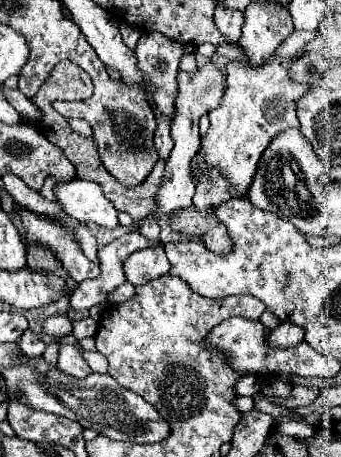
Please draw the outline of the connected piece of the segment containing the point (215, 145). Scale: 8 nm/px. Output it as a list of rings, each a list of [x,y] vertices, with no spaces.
[[[273,59],[263,67],[251,67],[231,61],[227,65],[227,87],[221,99],[221,107],[209,111],[209,129],[201,135],[201,147],[197,155],[207,167],[215,167],[231,183],[231,197],[247,197],[253,181],[257,161],[269,141],[287,127],[299,127],[295,115],[295,101],[307,93],[309,87],[293,83],[287,77],[287,65],[291,59]]]

